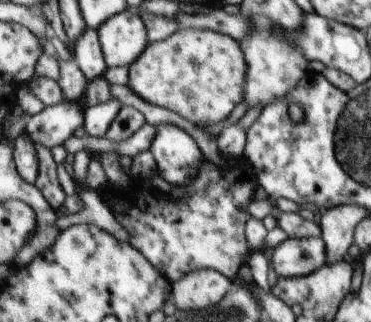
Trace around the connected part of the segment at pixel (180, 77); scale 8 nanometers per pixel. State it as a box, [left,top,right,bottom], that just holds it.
[128,28,247,128]

